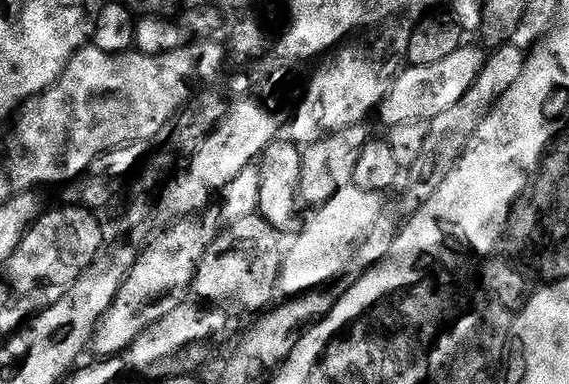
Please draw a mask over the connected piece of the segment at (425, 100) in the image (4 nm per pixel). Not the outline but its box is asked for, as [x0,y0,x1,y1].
[379,45,486,127]

